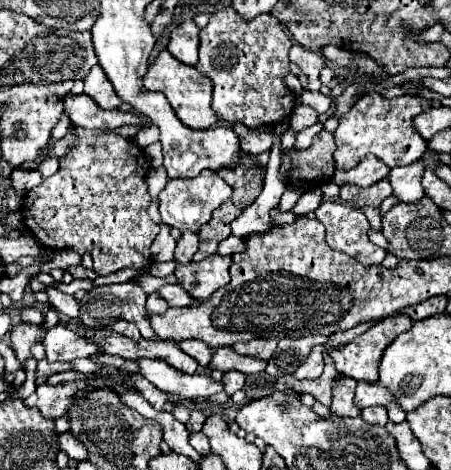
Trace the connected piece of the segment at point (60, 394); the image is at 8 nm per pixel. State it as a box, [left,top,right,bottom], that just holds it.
[24,382,100,420]

